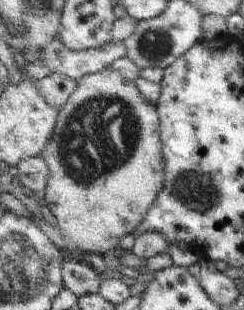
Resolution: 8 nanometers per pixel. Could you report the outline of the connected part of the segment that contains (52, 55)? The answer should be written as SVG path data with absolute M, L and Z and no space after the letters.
M55 38L46 49L43 49L43 54L41 54L41 58L43 58L42 66L76 81L82 76L101 72L101 70L109 68L115 60L121 60L125 57L127 57L125 39L111 40L103 48L99 46L99 48L93 48L93 50L75 52L69 50L60 38Z

